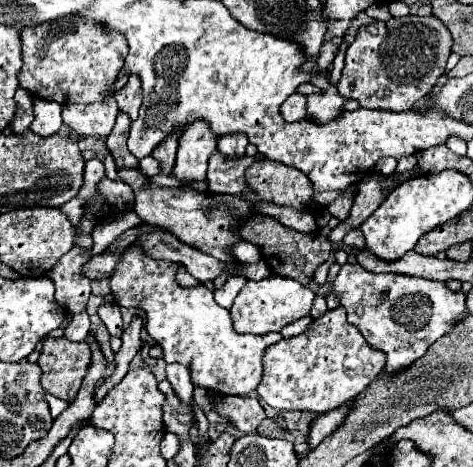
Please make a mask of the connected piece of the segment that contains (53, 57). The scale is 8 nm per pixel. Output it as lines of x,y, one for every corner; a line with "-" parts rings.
66,16
36,28
22,28
20,34
24,60
18,74
20,86
32,96
56,100
60,104
90,104
104,100
108,86
116,80
128,54
124,36
118,32
104,32
96,22
80,16

